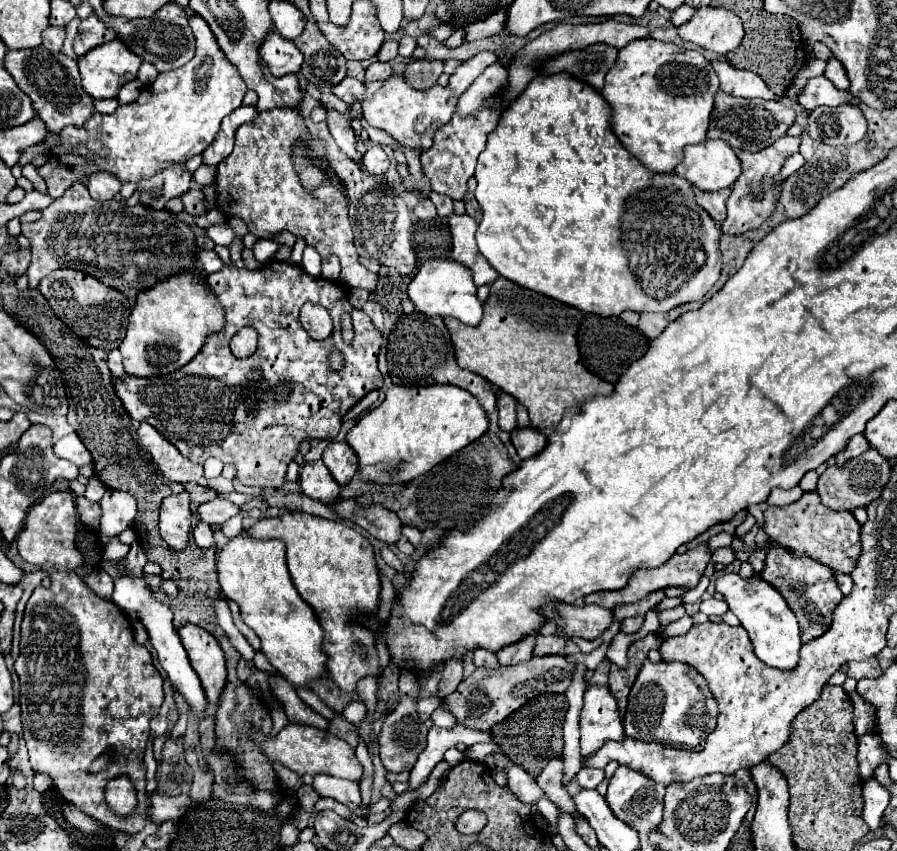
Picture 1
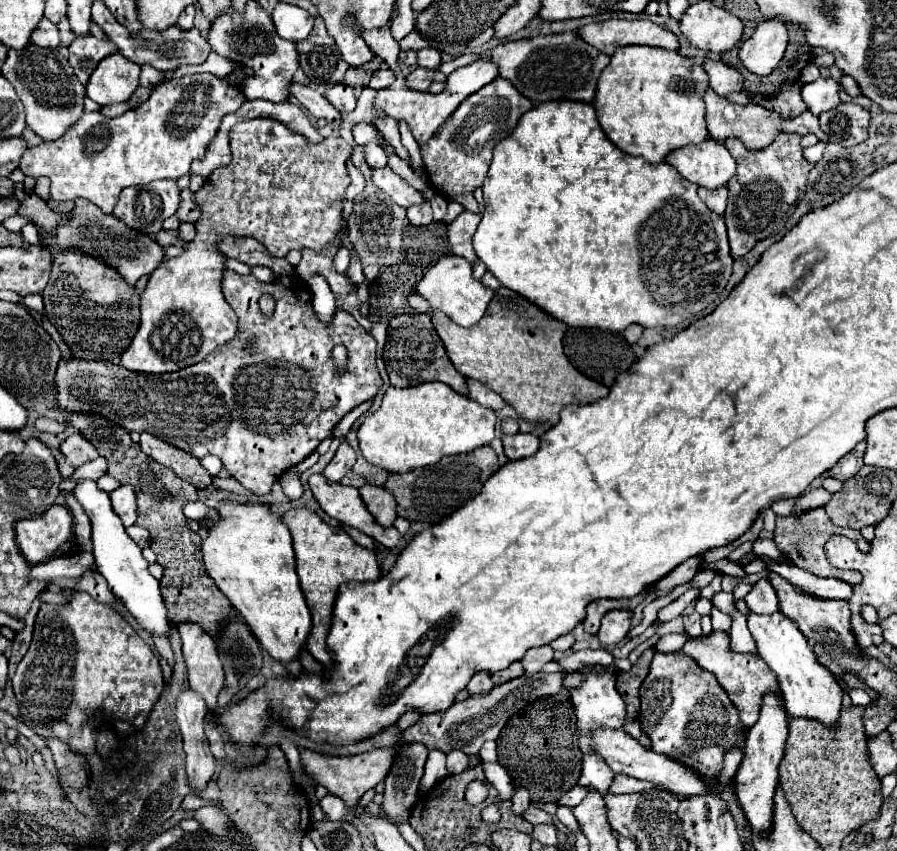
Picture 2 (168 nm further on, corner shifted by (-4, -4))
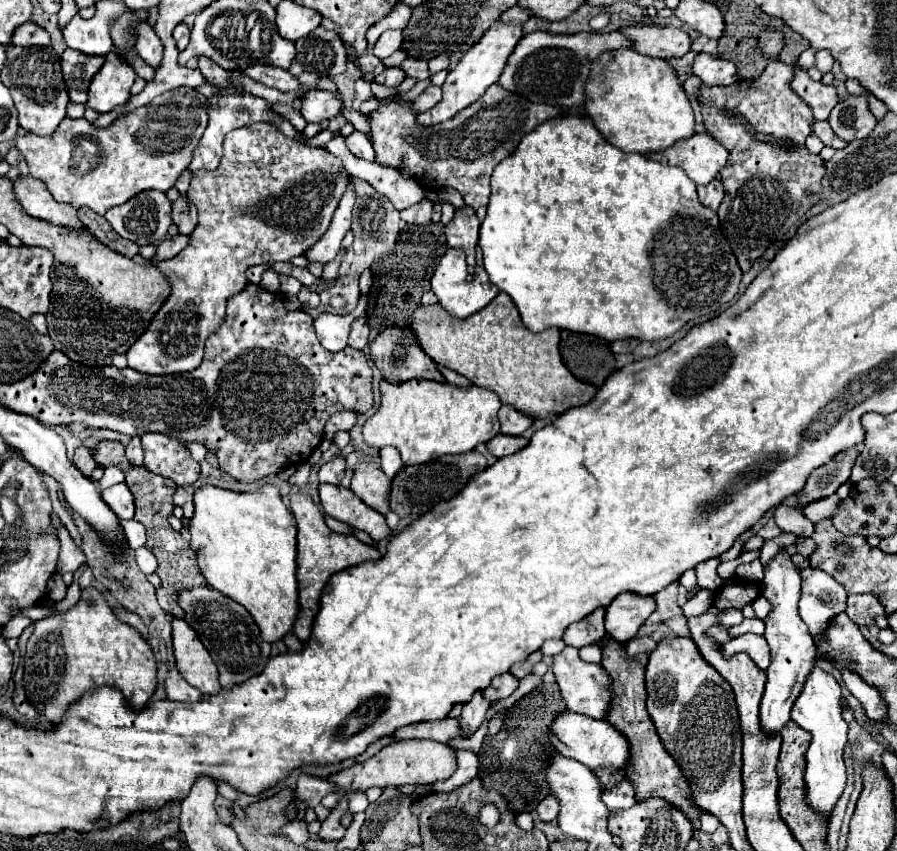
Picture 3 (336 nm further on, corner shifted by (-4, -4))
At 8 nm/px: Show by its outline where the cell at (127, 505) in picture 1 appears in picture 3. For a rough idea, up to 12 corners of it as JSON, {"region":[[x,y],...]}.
{"region":[[126,484],[106,488],[102,498],[120,520],[134,518]]}

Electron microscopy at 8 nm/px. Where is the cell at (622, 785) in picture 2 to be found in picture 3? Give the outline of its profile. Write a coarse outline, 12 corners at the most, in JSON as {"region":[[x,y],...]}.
{"region":[[702,812],[700,830],[712,834],[720,822],[712,814]]}

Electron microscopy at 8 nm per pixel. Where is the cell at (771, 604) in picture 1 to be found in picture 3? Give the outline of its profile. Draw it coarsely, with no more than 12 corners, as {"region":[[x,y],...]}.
{"region":[[814,668],[790,718],[812,736],[806,804],[828,820],[846,788],[840,684]]}

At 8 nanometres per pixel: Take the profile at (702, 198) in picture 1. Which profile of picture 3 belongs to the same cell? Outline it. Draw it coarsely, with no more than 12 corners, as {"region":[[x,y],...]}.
{"region":[[720,178],[698,186],[698,198],[704,206],[718,210],[724,188]]}

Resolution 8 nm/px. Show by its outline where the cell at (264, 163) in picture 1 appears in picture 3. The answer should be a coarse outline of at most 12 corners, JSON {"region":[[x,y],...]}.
{"region":[[256,122],[192,172],[188,246],[128,368],[200,366],[256,264],[328,230],[350,182]]}

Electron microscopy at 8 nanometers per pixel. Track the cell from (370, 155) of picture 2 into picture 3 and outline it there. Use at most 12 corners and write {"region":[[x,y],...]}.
{"region":[[364,132],[346,136],[348,150],[374,162],[374,148]]}

